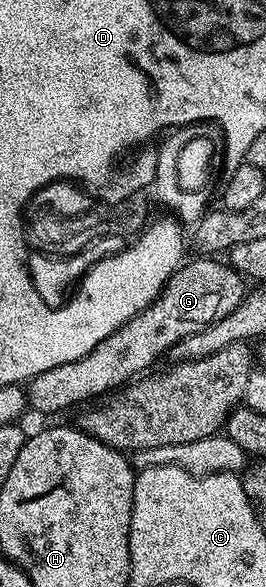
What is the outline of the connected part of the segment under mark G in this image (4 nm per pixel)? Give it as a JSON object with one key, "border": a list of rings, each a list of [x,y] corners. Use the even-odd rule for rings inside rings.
{"border":[[[201,258],[198,262],[186,261],[169,278],[169,282],[161,289],[161,295],[151,303],[146,310],[139,312],[127,324],[123,324],[107,340],[95,344],[87,356],[79,360],[71,360],[71,364],[59,364],[59,368],[51,368],[47,372],[39,372],[39,376],[29,379],[27,383],[27,402],[41,414],[57,414],[60,410],[67,410],[79,402],[85,402],[88,398],[100,399],[126,384],[132,383],[138,376],[144,375],[145,370],[152,362],[164,359],[169,349],[179,340],[191,336],[191,332],[199,332],[207,328],[218,318],[227,316],[239,308],[239,304],[245,299],[247,282],[233,267],[224,261],[212,262],[209,258]]]}

